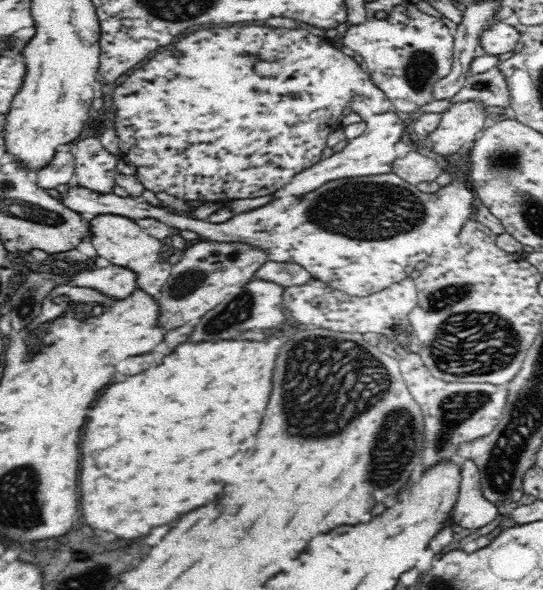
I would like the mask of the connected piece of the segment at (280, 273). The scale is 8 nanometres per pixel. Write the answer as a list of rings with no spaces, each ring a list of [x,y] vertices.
[[[268,261],[262,264],[256,272],[257,279],[266,279],[284,288],[289,286],[304,284],[311,276],[308,270],[301,267],[299,264],[292,262],[274,262]]]

